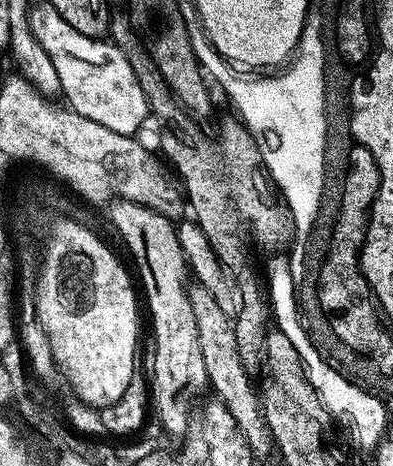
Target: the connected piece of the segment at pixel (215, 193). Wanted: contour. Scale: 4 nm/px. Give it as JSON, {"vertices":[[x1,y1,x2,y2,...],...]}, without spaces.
{"vertices":[[126,19,113,24,112,39,128,57,140,87,144,89,146,105,151,116,162,122,166,132,162,135,161,154,176,172,184,188,188,207,194,210,193,222,208,237,211,249,216,253,218,262,227,272,234,274,238,291,242,294,242,304,238,316,233,316,233,329,236,335,236,348,240,361,250,377,256,376,264,367,264,352,268,332,268,303,264,291,258,288,258,275,250,264,250,251,246,242,251,239,258,247,271,253,281,252,281,247,291,242,292,220,285,202,280,201,272,186,272,180,262,166,262,154,258,143,248,128,237,118,231,117,218,131,218,139,209,139,197,127,195,116,191,115,170,92,156,61,148,50,147,44,138,40,139,32]]}

